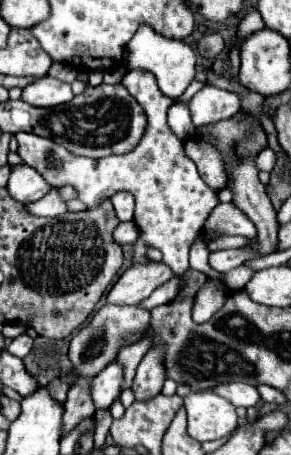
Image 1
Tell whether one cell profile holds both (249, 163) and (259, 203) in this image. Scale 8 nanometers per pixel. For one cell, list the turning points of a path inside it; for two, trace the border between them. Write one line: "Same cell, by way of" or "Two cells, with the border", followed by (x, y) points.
Same cell, by way of (251, 183)

